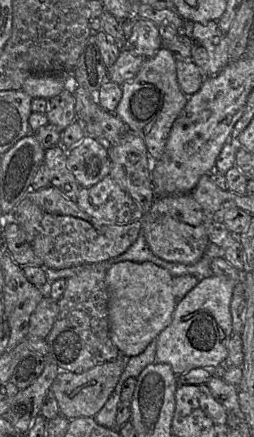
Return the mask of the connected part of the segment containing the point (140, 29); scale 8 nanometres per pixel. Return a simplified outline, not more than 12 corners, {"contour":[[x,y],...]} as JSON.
{"contour":[[135,18],[125,50],[144,58],[162,47],[158,26]]}

